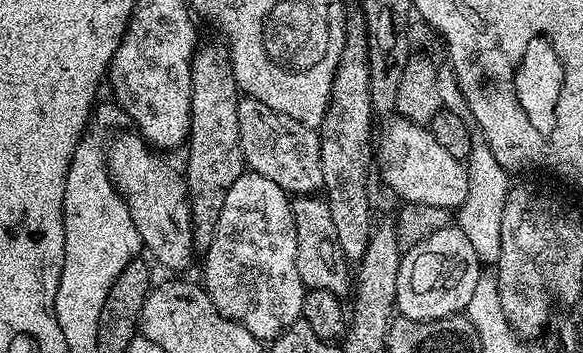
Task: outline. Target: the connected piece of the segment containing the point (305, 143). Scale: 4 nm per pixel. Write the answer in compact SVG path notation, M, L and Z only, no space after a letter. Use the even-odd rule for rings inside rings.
M241 97L239 109L239 141L245 166L258 171L267 181L275 181L290 196L317 195L323 188L321 137L314 128L295 121L290 115L279 113L258 99Z

